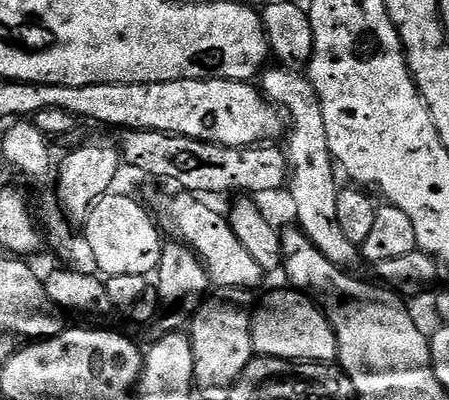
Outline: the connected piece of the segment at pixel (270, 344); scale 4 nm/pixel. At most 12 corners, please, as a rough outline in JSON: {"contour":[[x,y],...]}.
{"contour":[[307,293],[270,295],[252,316],[253,351],[335,363],[328,317]]}

